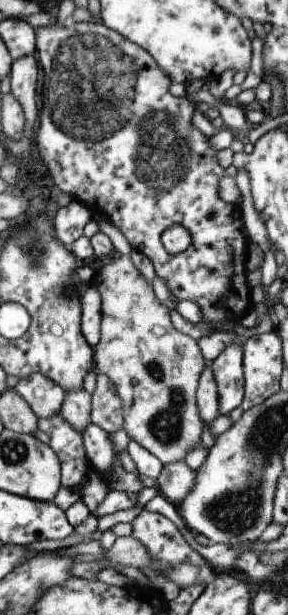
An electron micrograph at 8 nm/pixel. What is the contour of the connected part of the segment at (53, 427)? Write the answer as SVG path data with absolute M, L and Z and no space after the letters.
M56 413L50 419L38 418L38 429L33 436L49 445L58 455L61 486L66 489L79 488L84 475L88 473L88 465L92 465L85 452L83 433Z

